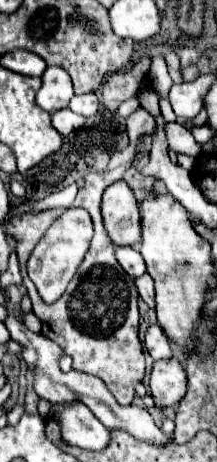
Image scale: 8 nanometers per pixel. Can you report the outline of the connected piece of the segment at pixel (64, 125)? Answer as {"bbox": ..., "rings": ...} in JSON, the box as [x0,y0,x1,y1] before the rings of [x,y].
{"bbox":[52,109,86,135],"rings":[[[60,109],[60,111],[52,113],[52,125],[54,125],[56,131],[62,133],[62,135],[70,135],[72,131],[80,129],[80,127],[84,125],[84,121],[86,121],[86,117],[76,115],[76,113],[70,111],[70,109]]]}

